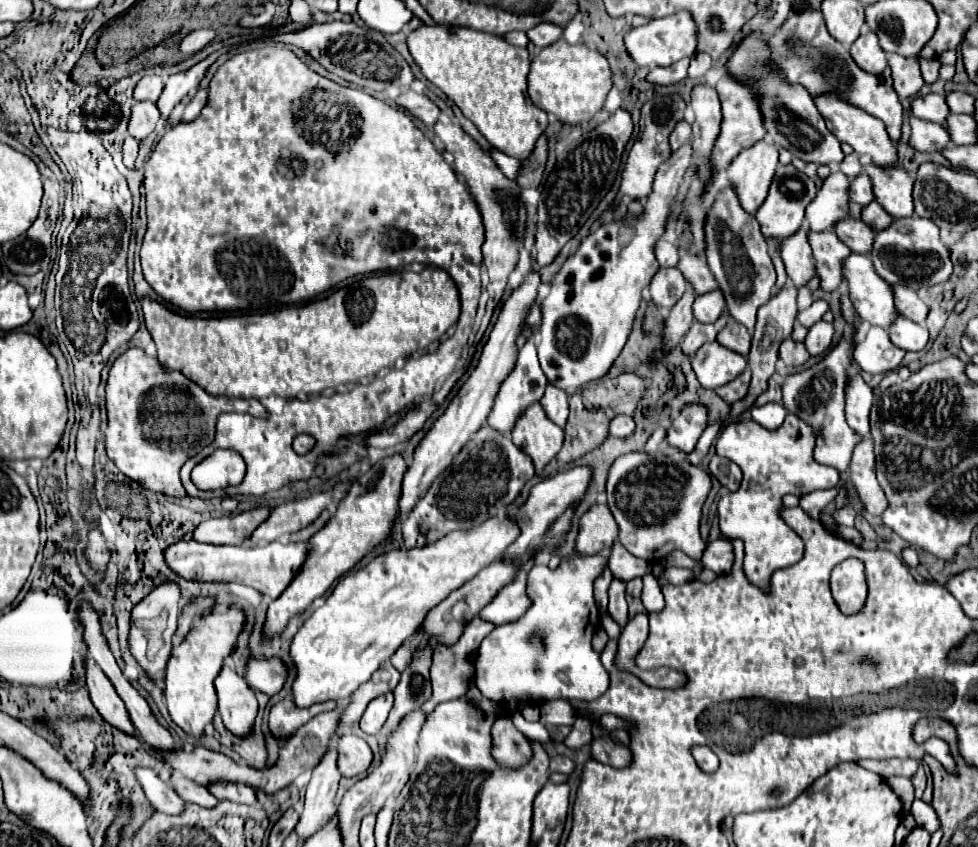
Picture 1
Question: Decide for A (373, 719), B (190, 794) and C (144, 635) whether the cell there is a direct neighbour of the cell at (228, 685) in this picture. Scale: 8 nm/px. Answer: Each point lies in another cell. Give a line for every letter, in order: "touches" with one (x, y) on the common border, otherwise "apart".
A: apart
B: apart
C: apart

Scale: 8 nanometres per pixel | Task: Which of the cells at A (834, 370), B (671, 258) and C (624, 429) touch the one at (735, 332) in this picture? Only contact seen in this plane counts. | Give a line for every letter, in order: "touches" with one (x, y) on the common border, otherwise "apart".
A: apart
B: apart
C: apart

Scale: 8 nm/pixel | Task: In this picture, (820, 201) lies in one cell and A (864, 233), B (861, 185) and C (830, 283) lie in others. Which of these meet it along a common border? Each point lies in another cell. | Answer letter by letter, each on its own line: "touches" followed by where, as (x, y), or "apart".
A: touches (839, 219)
B: touches (847, 191)
C: touches (819, 231)

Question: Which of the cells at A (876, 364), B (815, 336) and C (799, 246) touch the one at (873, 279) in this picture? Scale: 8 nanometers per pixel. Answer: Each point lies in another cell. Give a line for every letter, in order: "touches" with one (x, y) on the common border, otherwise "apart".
A: touches (878, 325)
B: apart
C: apart

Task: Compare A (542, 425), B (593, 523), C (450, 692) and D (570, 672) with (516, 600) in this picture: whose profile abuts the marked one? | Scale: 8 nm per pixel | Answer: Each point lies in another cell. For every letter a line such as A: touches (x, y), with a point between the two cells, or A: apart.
A: apart
B: apart
C: touches (487, 620)
D: touches (527, 597)

